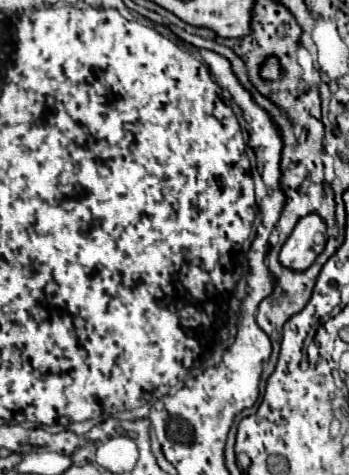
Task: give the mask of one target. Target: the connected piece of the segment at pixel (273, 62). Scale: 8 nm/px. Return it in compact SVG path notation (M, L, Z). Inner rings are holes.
M269 57L260 65L260 77L264 81L276 81L276 77L280 77L280 63L276 57Z

